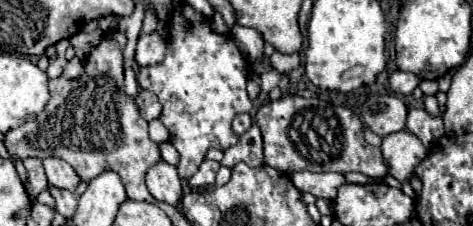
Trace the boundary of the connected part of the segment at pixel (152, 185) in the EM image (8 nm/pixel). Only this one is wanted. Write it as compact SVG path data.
M158 161L148 169L146 187L154 199L170 205L176 205L182 197L182 181L178 181L176 167L168 165L166 161Z

